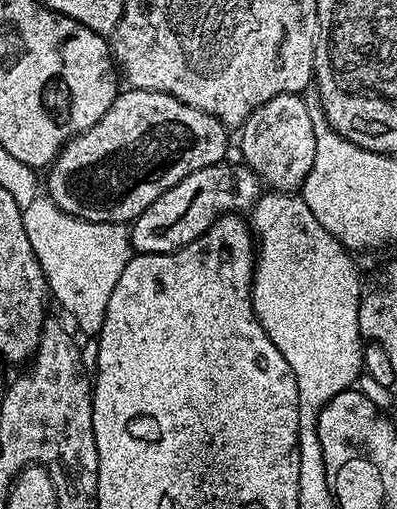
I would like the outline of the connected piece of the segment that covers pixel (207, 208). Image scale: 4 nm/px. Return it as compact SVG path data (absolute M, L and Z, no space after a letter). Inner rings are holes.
M222 164L194 171L177 186L165 190L165 194L161 194L161 198L157 198L153 206L149 206L137 219L131 221L129 235L132 249L145 256L175 252L203 236L222 213L252 209L263 192L259 177L245 166L239 166L234 174L227 167L228 165Z

